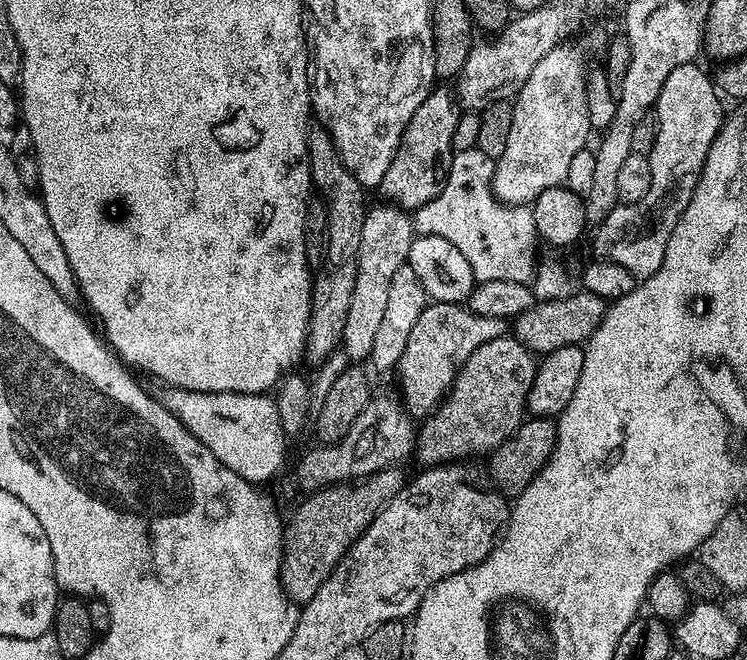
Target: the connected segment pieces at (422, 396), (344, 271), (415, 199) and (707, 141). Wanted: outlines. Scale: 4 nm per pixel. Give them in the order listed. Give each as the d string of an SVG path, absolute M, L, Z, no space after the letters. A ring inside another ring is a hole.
M425 303L422 314L418 314L418 322L414 322L414 330L410 330L410 342L406 342L406 350L402 350L398 365L398 392L409 416L424 418L439 408L441 400L447 397L449 388L456 381L456 373L466 362L466 358L470 358L470 354L474 354L478 346L505 335L505 332L506 324L503 319L484 317L472 312L463 303Z
M316 122L308 129L304 140L310 162L310 174L319 199L328 209L328 249L323 264L319 265L312 282L312 313L308 323L308 342L303 359L319 366L327 356L341 347L346 330L346 314L354 298L354 282L358 278L358 246L362 246L362 222L368 213L369 201L364 201L366 190L346 170L323 124ZM320 191L320 192L319 192Z
M440 86L433 87L428 97L414 110L414 118L406 126L400 139L398 150L394 154L394 162L390 162L390 170L386 170L386 178L382 178L378 189L385 201L398 208L415 210L430 198L434 198L442 190L452 165L454 126L458 126L461 107L453 93Z
M697 63L683 64L667 75L656 100L656 136L654 146L648 153L650 190L660 192L660 208L681 210L684 213L685 207L689 205L705 164L706 154L724 121L720 100L722 98L715 81Z

